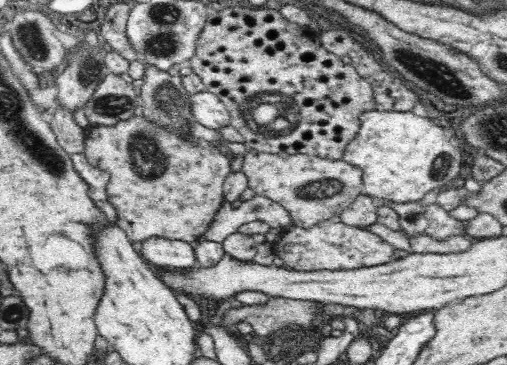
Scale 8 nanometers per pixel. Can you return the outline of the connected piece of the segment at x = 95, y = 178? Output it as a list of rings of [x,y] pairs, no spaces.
[[[84,152],[70,154],[70,158],[72,159],[73,169],[87,184],[88,196],[91,201],[103,212],[107,222],[116,222],[118,219],[117,208],[109,200],[106,190],[110,178],[109,172],[91,165]]]

